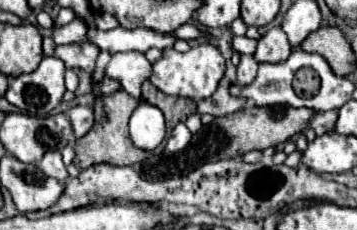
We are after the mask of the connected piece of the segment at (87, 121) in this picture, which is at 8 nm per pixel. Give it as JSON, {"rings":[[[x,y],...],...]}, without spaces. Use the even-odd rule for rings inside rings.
{"rings":[[[73,107],[67,111],[67,117],[71,119],[71,125],[73,125],[73,133],[75,137],[83,137],[91,127],[93,127],[93,109],[91,107]]]}

